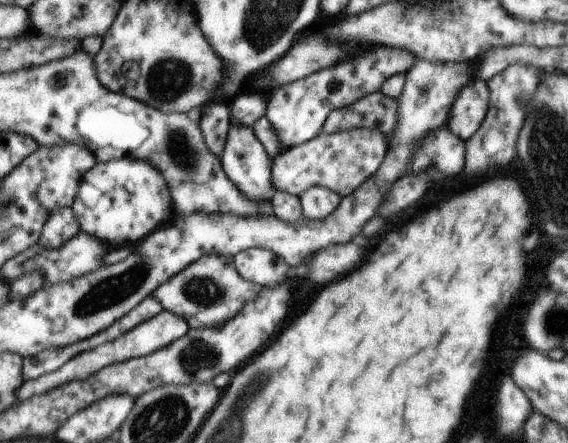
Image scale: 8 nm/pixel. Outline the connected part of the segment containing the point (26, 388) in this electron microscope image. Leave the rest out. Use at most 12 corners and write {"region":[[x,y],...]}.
{"region":[[164,310],[118,339],[26,380],[18,401],[169,346],[189,332]]}

